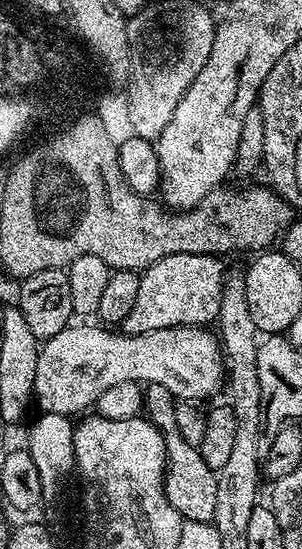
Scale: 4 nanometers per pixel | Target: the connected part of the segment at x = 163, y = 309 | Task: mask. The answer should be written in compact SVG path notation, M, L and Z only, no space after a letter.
M209 253L169 255L142 270L133 311L121 323L128 334L174 329L176 325L206 326L219 316L225 272L218 256Z

